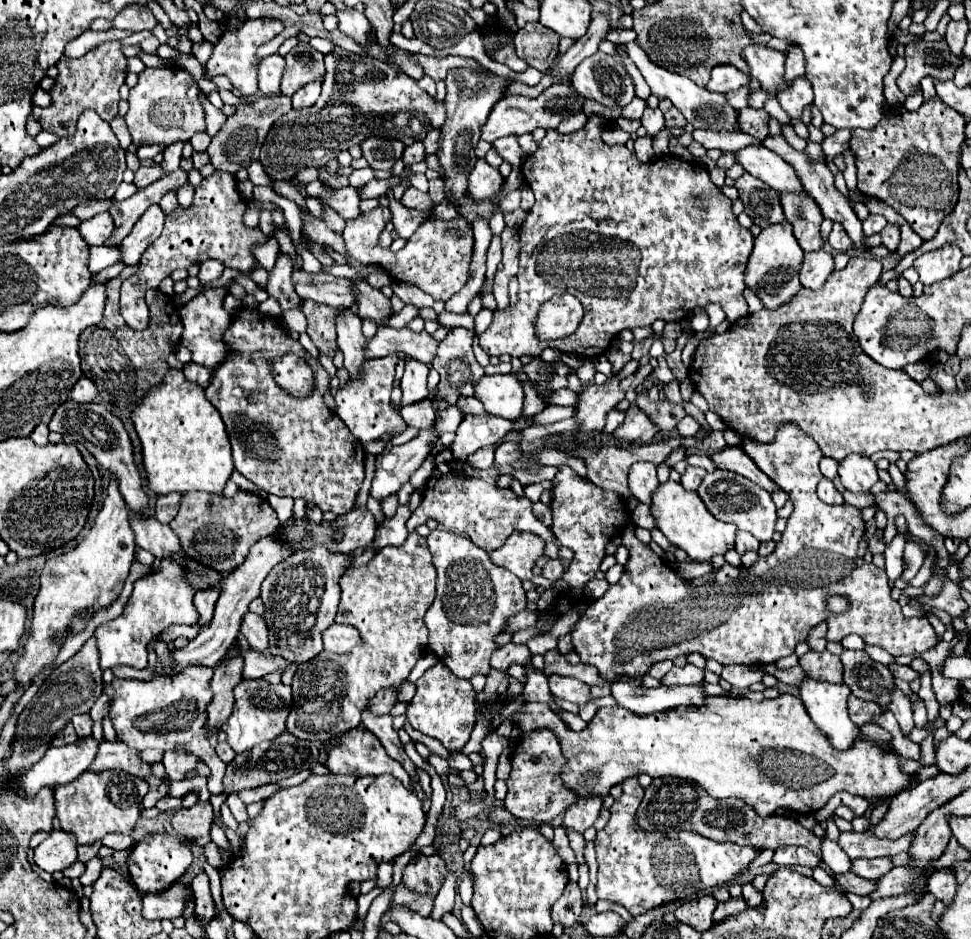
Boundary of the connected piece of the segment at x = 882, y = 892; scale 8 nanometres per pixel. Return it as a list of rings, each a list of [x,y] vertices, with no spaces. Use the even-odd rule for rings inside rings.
[[[893,867],[889,873],[877,879],[877,889],[869,893],[869,897],[879,899],[889,895],[899,895],[901,891],[905,891],[905,879],[909,879],[909,871],[905,871],[905,867]]]

